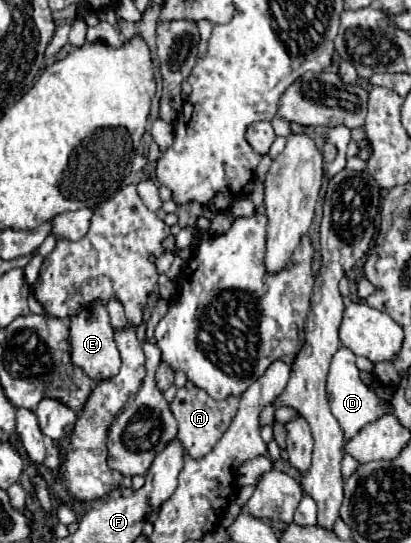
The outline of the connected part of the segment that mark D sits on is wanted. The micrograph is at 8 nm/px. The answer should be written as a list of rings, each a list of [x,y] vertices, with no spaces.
[[[340,347],[336,351],[336,355],[332,357],[330,363],[330,373],[328,373],[328,403],[330,403],[330,411],[332,415],[338,419],[342,431],[344,431],[344,439],[350,441],[354,435],[358,435],[358,431],[362,427],[366,427],[368,423],[380,419],[386,413],[392,413],[392,407],[386,399],[382,399],[378,393],[374,393],[358,375],[358,367],[356,367],[356,355],[346,349]]]

